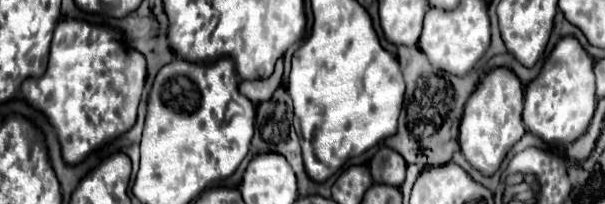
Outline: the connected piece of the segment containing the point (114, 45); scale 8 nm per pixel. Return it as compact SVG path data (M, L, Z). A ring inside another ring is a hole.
M63 20L59 24L61 26L55 28L55 36L51 42L51 56L49 56L49 66L45 74L41 78L27 78L21 86L21 92L27 104L43 112L49 124L55 128L65 164L75 166L83 162L85 156L93 148L97 148L103 140L107 138L115 140L135 124L137 106L143 94L147 70L145 70L143 54L131 48L125 48L113 30L91 26L83 20Z

